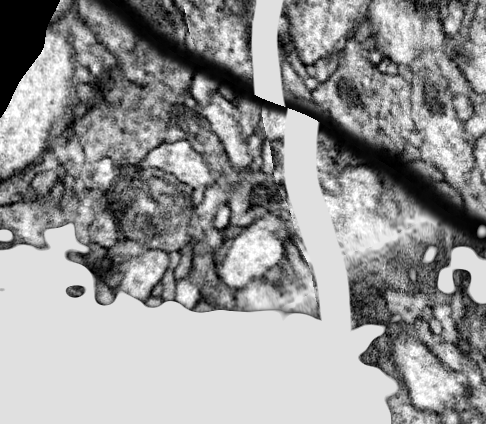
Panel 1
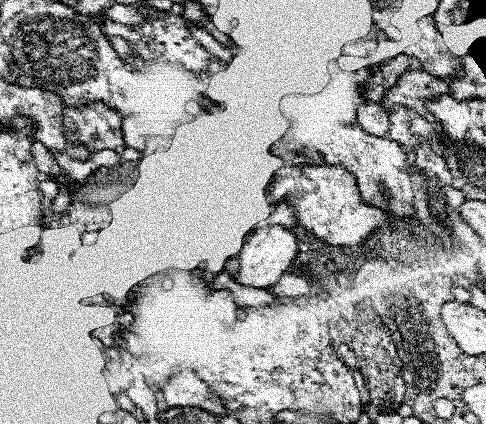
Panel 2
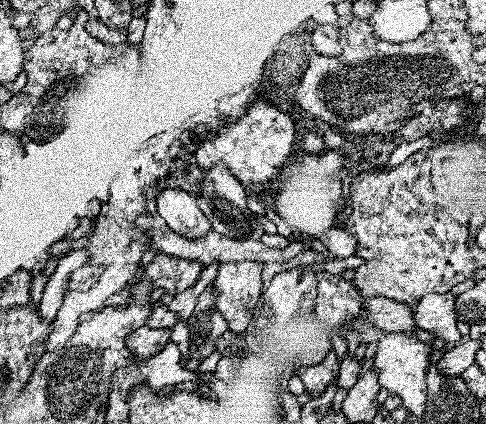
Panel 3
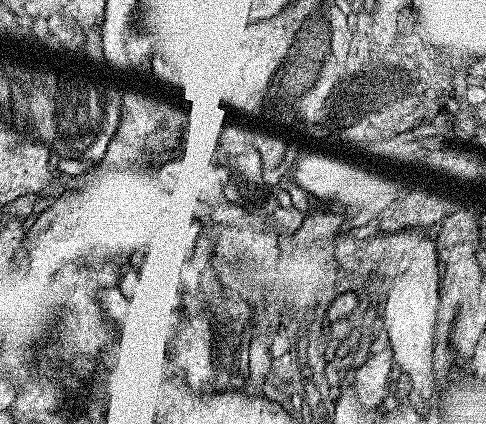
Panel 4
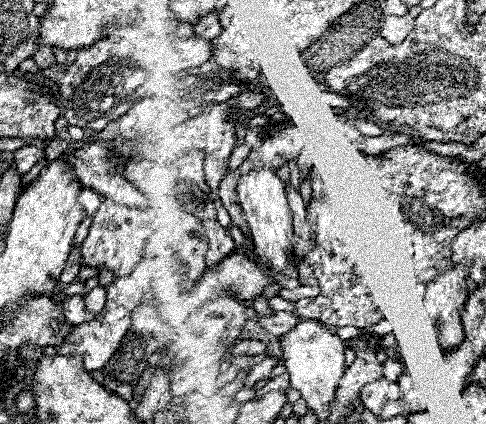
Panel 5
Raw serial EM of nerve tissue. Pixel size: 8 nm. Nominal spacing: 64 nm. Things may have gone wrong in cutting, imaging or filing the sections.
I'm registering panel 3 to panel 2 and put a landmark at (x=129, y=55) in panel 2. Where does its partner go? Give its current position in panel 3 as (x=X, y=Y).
(x=89, y=316)

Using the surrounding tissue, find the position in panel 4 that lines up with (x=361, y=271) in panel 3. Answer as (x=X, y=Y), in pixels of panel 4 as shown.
(x=389, y=208)

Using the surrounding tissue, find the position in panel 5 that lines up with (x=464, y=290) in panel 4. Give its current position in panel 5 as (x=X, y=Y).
(x=370, y=383)

